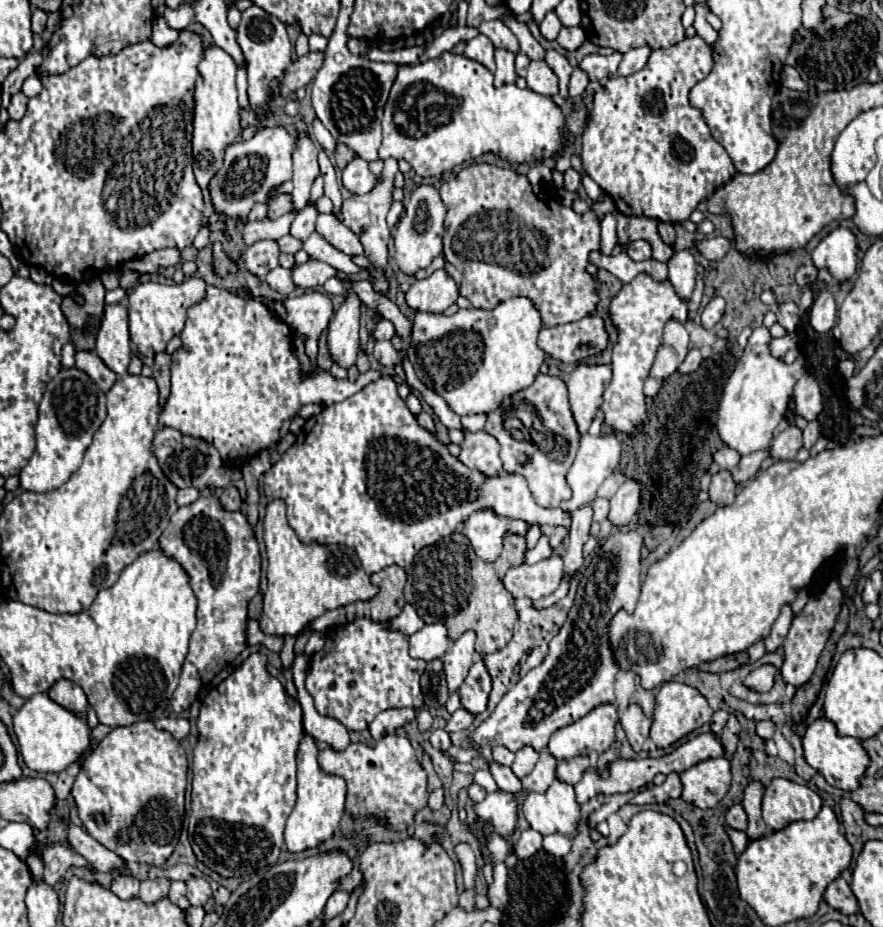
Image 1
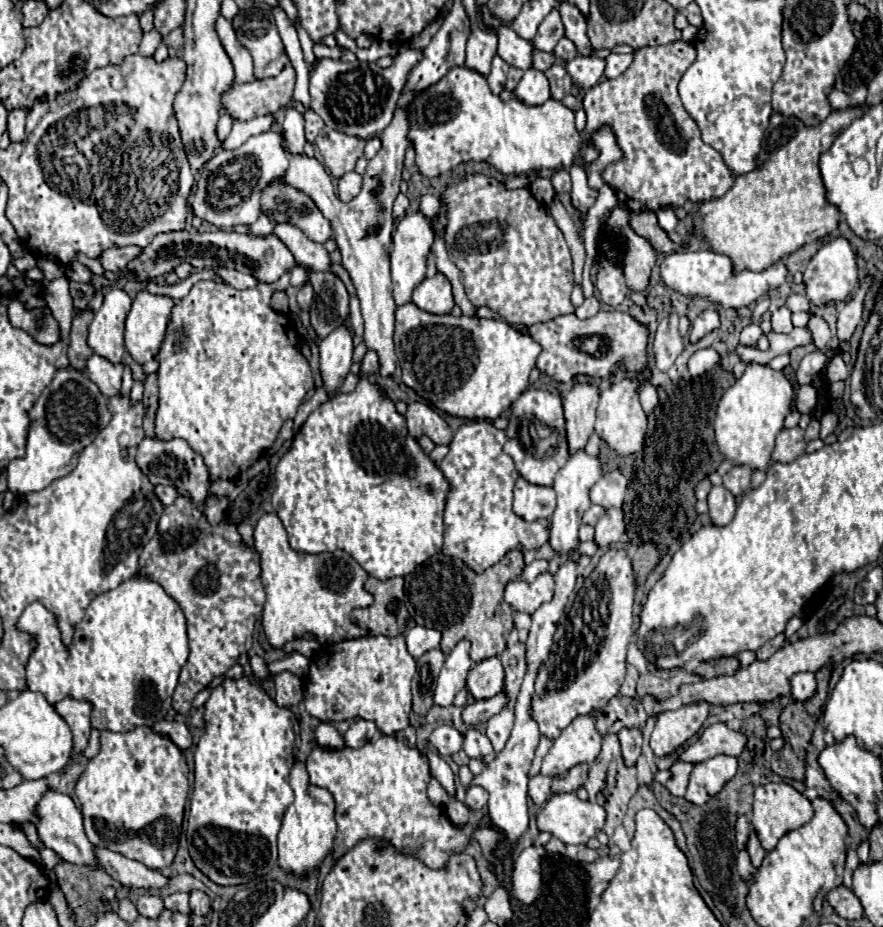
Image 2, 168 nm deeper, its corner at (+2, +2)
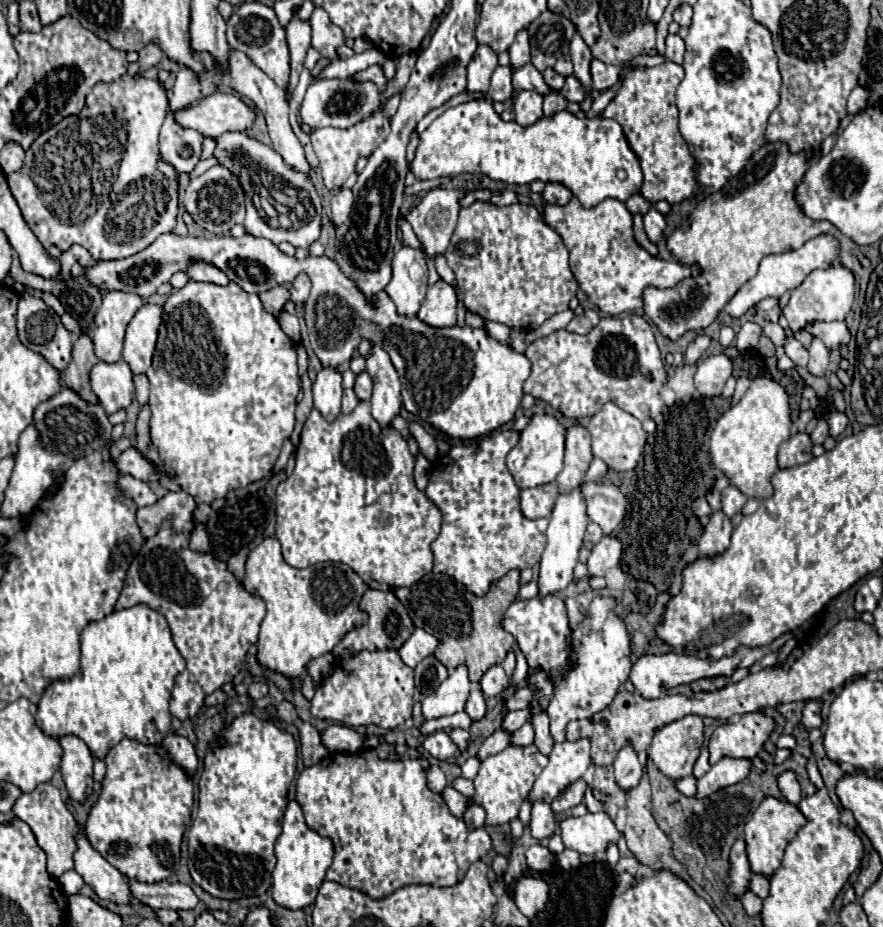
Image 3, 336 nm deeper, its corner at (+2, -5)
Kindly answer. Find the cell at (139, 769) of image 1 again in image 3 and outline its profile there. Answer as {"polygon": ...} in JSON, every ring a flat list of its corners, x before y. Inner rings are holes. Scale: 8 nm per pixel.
{"polygon":[[120,741,106,755,102,791,86,819,92,847,122,875,140,881,164,881,180,863,180,843,194,805,194,785,160,745]]}

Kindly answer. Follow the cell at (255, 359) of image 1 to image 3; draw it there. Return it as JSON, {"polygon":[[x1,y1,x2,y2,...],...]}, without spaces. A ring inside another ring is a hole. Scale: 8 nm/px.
{"polygon":[[188,281,186,287,174,291,166,305,162,315,162,325,158,333,158,345,154,351,152,367,148,369,150,379,150,439,158,447,158,453,164,461,164,469,174,473,174,479,186,493,190,493,196,503,212,503,218,497,224,497,232,489,246,487,252,481,262,479,276,463,284,439,294,431,294,411,296,411,296,395,300,393,300,375,298,375,298,363,296,363,296,347,292,339,280,329,278,319,264,309,258,295,248,295,244,289,240,289,236,283,230,283,228,287,220,287,214,283,198,283]]}

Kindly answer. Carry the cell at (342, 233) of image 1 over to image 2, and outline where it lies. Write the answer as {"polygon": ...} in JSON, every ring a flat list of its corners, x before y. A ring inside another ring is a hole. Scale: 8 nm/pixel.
{"polygon":[[282,178,274,180,272,184,268,184,268,188,264,188,264,196,260,198,260,212,270,216,274,224,290,222,292,226,300,228,312,242,326,242,328,238,332,238,330,222,316,208,314,200,310,196,304,196,304,192,300,192,298,188,292,188,290,184,284,184]]}

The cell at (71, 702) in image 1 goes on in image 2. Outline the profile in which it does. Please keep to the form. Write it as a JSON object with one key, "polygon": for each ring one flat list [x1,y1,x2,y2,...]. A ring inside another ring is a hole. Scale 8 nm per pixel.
{"polygon":[[64,698,54,708,72,730,74,754,82,754,88,746,88,736,90,736,90,704,74,698]]}

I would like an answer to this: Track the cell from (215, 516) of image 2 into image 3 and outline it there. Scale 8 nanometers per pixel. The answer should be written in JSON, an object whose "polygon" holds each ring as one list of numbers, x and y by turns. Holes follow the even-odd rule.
{"polygon":[[196,523,194,531,190,535,190,547,194,551,208,551,210,549,210,539,208,539,208,531,204,523]]}

